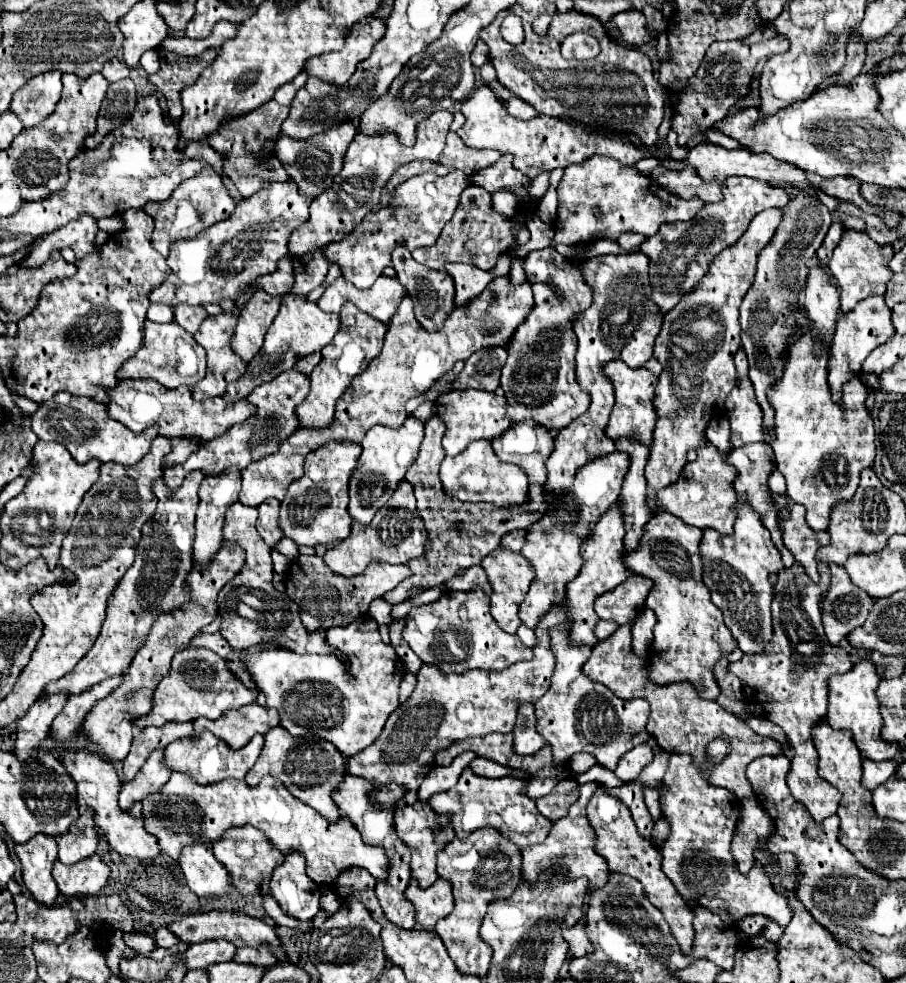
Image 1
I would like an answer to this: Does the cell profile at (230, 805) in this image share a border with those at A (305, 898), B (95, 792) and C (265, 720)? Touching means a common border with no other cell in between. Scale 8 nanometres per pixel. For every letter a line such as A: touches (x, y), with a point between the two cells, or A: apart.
A: touches (305, 864)
B: touches (146, 829)
C: apart

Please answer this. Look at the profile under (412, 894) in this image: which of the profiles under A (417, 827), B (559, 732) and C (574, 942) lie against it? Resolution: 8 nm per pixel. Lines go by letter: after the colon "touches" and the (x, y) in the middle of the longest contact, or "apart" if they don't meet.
A: touches (420, 885)
B: apart
C: apart

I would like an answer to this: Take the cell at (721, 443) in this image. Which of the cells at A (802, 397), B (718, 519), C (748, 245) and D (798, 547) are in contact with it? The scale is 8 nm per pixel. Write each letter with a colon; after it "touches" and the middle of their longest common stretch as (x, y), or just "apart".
A: apart
B: touches (717, 448)
C: touches (708, 427)
D: apart

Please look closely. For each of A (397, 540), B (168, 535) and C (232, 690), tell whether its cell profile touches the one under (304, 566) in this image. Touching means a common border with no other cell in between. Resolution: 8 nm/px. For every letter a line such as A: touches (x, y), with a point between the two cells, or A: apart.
A: touches (362, 571)
B: apart
C: apart

